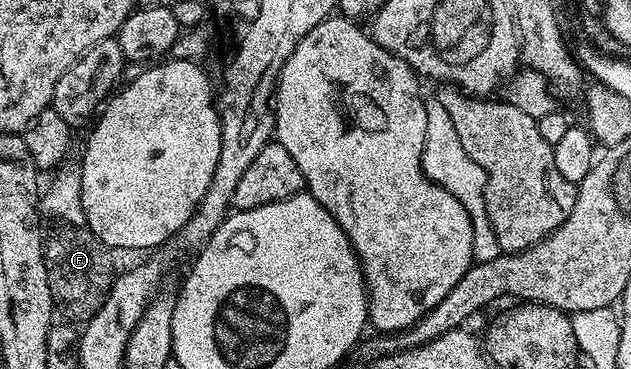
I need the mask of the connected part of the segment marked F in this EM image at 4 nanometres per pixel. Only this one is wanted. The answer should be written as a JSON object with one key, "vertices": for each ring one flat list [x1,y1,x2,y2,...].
{"vertices":[[63,224,55,235,46,239,43,247,49,288,58,313,75,324,86,324,101,308,117,277,115,258,110,246,83,224]]}

